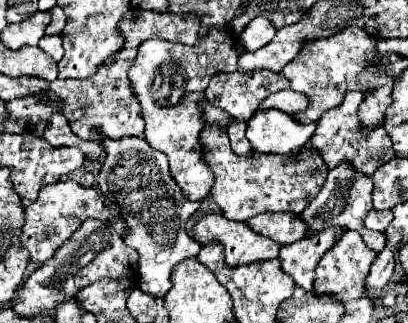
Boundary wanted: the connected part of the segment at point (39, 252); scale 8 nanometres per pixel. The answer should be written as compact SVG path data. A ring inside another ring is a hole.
M69 179L53 183L53 185L45 185L39 191L37 201L33 201L25 207L25 215L27 215L27 221L23 225L19 239L21 239L21 247L31 253L31 263L37 267L41 263L45 263L47 259L51 259L53 253L57 251L57 247L61 243L65 243L73 235L73 231L77 231L77 227L81 227L81 223L85 219L89 219L89 217L101 219L101 221L113 219L111 209L105 205L105 201L97 189L93 189L93 187L83 189L81 185L77 185L75 181L69 181Z

